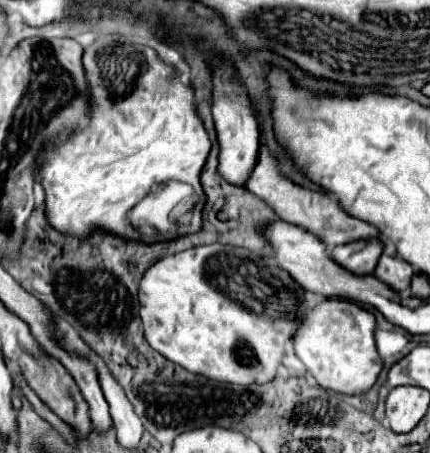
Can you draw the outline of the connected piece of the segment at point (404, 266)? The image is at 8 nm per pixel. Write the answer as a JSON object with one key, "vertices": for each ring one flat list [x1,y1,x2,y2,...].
{"vertices":[[383,253,377,267,375,267,375,271,373,271,373,275,379,277,383,283,387,283,393,291,403,293,403,291,409,289,413,267,409,263,405,263,403,259,399,259,399,257]]}

